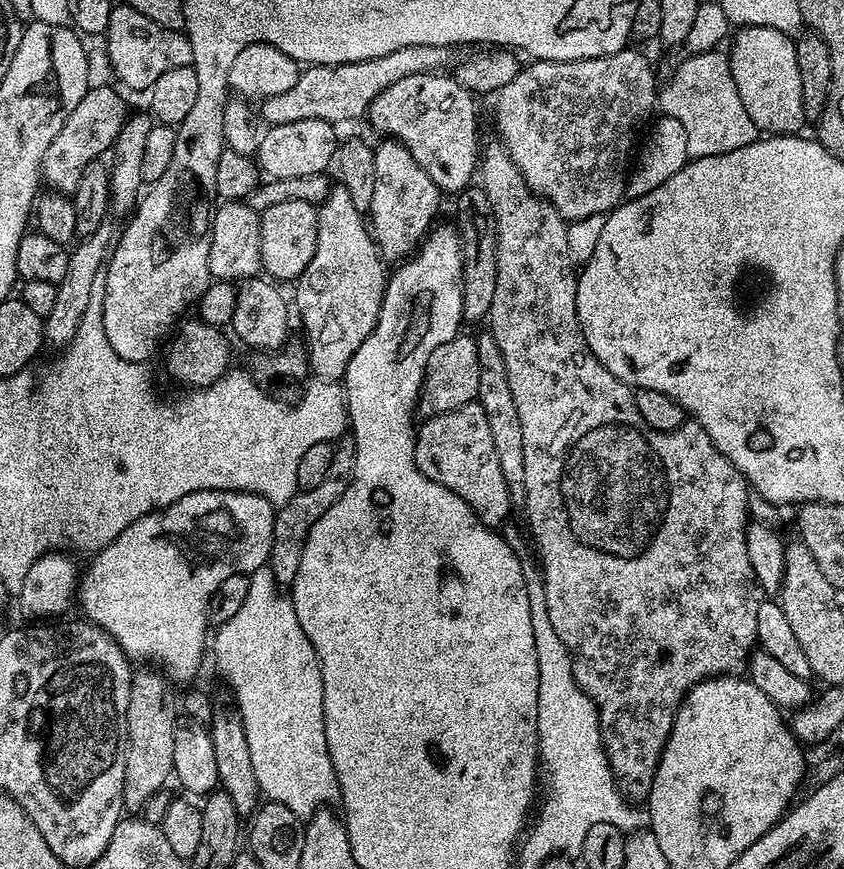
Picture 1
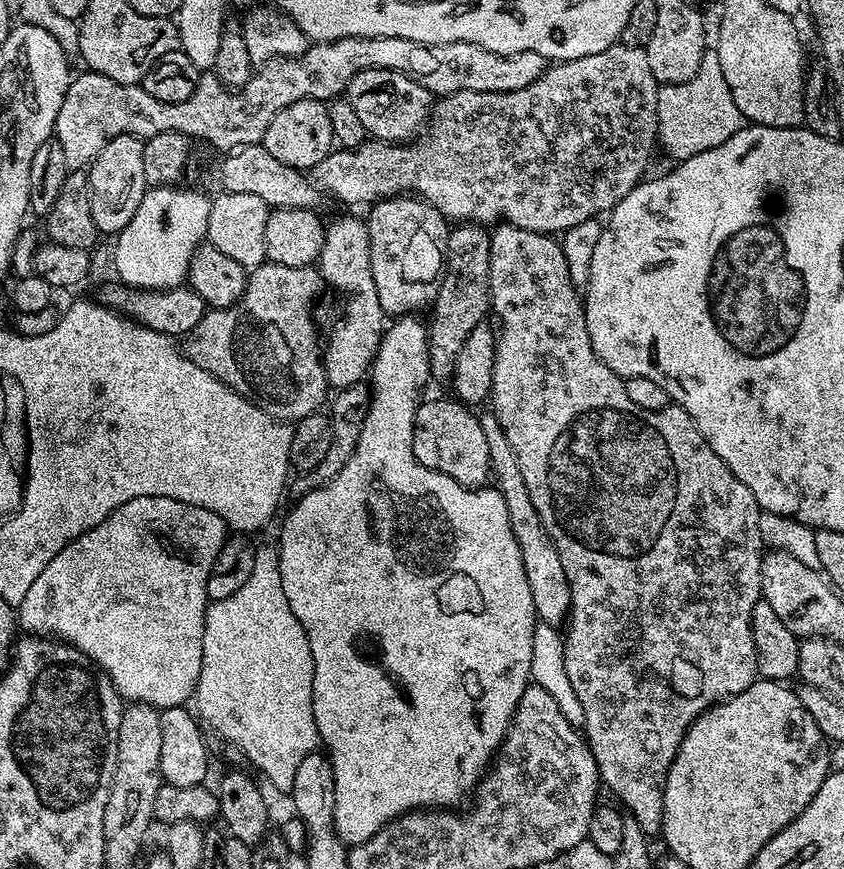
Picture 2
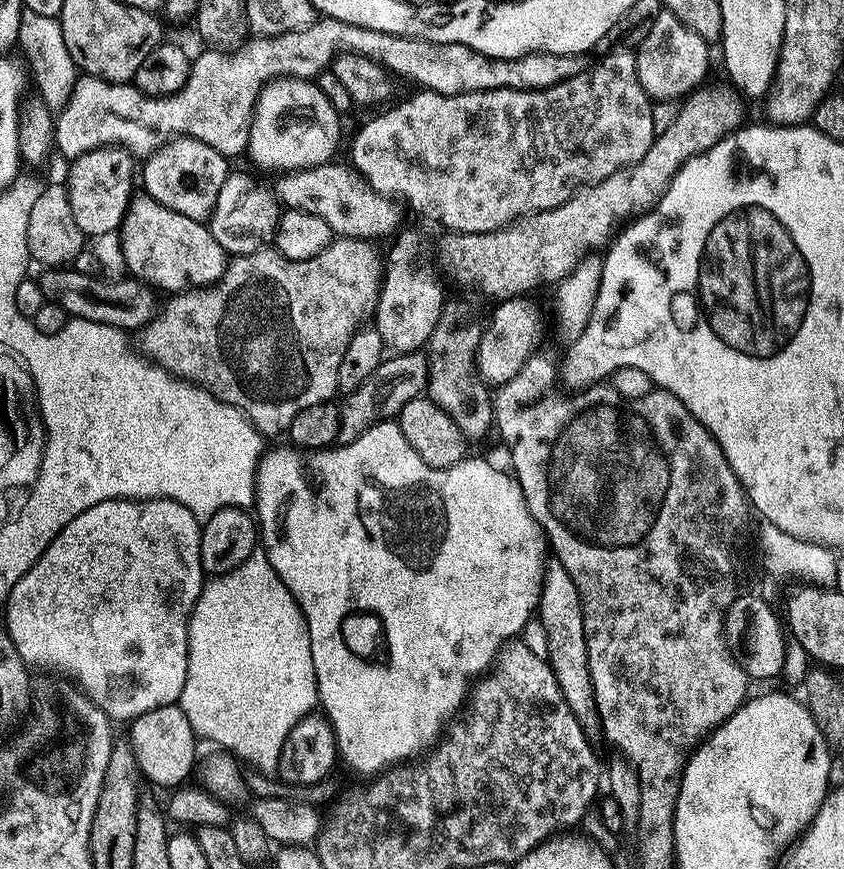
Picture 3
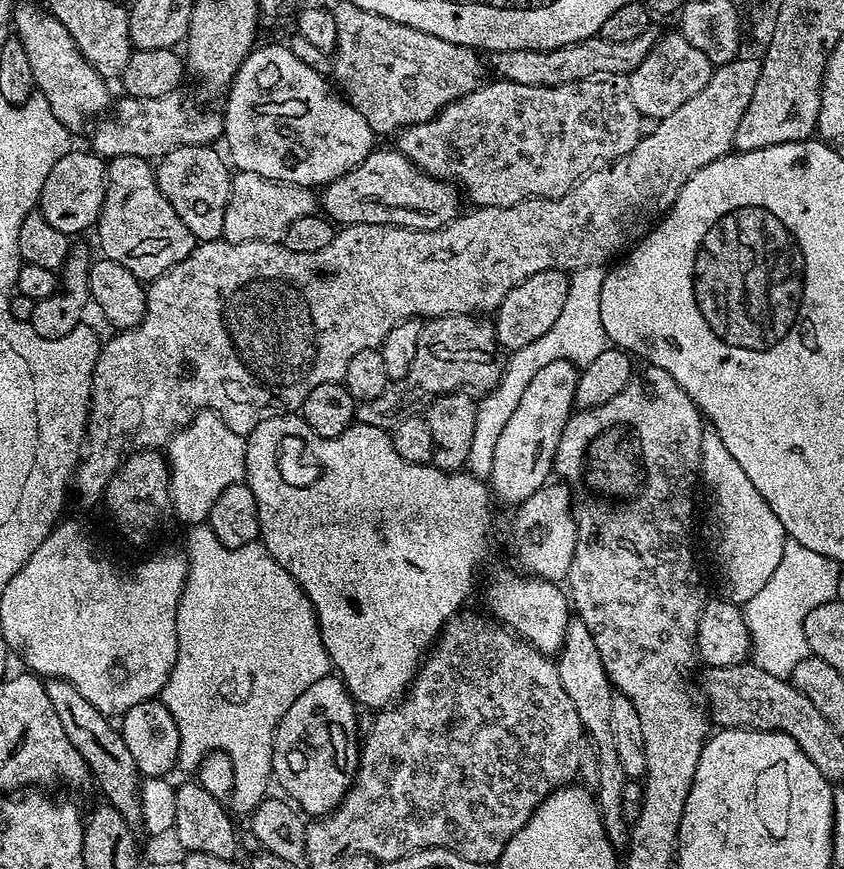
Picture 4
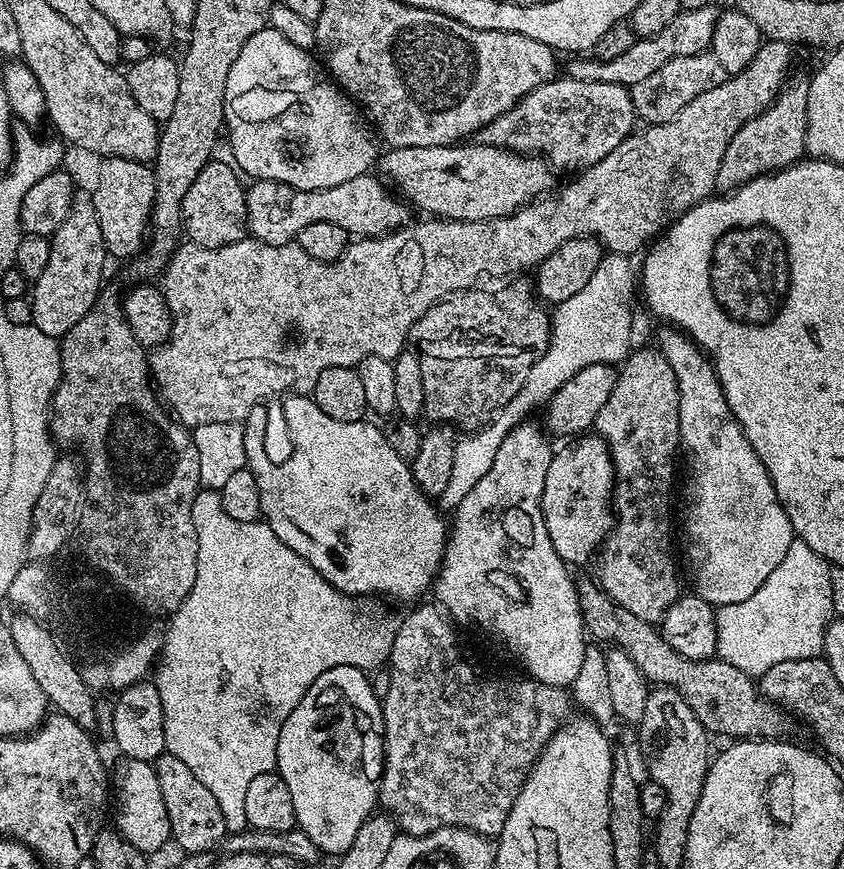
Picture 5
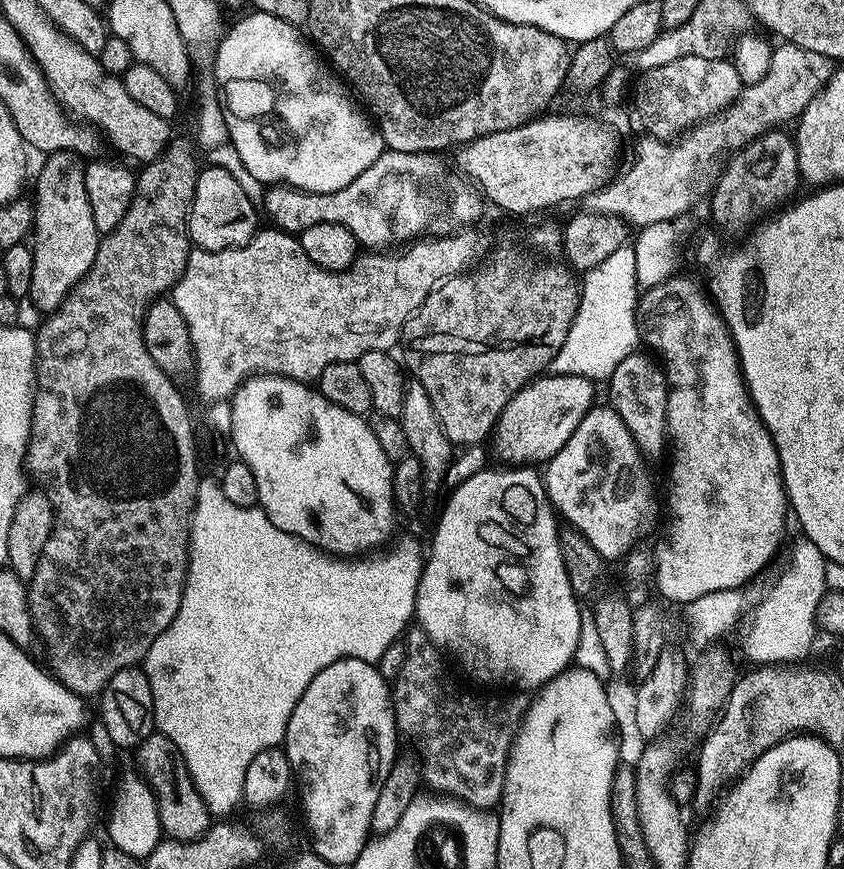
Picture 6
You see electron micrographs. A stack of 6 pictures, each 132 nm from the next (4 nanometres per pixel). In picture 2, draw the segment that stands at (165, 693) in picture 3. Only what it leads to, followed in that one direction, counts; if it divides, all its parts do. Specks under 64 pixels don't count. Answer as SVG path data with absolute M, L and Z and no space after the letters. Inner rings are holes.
M143 496L134 498L122 506L118 506L96 528L83 532L74 538L54 558L50 558L50 566L34 578L34 586L26 590L26 598L18 605L18 624L25 633L39 634L49 638L72 644L92 660L96 667L105 672L116 687L120 699L134 704L149 704L151 708L178 708L187 705L193 699L196 683L202 674L202 634L204 633L204 619L208 613L208 579L212 573L214 562L229 539L230 529L218 514L206 510L202 506L187 504L174 498L165 496Z

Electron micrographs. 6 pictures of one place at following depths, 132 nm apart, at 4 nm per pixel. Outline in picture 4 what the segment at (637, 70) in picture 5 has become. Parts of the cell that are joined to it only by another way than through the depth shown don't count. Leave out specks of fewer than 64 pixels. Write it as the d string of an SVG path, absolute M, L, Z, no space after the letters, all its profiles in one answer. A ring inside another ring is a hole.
M649 30L638 34L634 42L606 42L599 34L588 40L579 40L577 44L567 44L561 48L527 48L526 50L502 50L493 52L490 56L490 68L501 80L518 82L522 86L566 86L583 80L627 77L628 73L638 70L652 48L656 45L658 36Z

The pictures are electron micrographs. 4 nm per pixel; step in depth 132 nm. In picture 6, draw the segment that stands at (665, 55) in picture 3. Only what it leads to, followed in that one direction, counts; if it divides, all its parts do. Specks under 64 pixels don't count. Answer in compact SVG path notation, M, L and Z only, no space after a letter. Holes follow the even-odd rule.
M687 56L678 58L678 62L666 62L666 66L658 66L639 78L641 80L634 84L636 112L648 127L647 135L662 141L687 133L696 126L691 124L710 119L715 112L723 113L742 95L742 83L731 59Z

